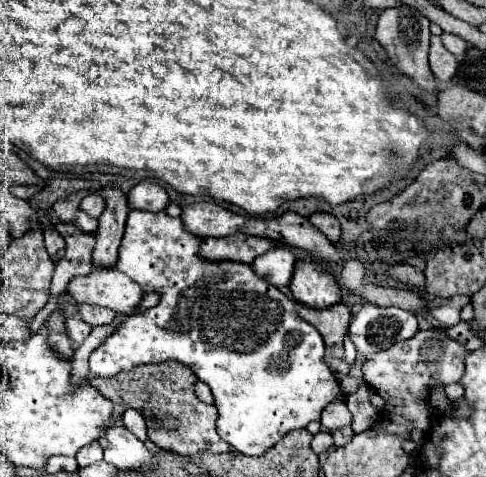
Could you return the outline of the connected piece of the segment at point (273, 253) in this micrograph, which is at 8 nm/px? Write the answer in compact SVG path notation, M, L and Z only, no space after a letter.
M278 247L278 249L270 249L268 253L256 257L252 267L256 275L264 277L268 283L276 285L278 289L286 289L294 273L294 263L296 263L294 253L290 249Z

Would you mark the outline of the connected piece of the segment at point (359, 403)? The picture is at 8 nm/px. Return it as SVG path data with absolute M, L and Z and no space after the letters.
M360 383L360 389L356 393L352 393L352 395L348 395L348 399L346 399L346 405L348 405L348 409L350 409L352 417L354 417L354 421L352 421L354 433L366 431L370 427L374 415L376 415L374 407L370 405L372 391L374 389L368 383Z

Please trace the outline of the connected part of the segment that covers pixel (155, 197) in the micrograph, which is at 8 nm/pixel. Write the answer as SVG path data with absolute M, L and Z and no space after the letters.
M142 181L136 187L132 187L132 191L128 193L128 203L130 207L138 207L144 211L164 211L168 205L168 193L162 185L158 185L156 181Z

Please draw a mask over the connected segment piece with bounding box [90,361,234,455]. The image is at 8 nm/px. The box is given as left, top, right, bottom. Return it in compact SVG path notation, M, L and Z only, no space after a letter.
M164 361L164 363L140 365L136 369L122 371L112 377L92 377L90 385L112 403L142 413L148 419L146 421L148 439L162 449L170 449L180 455L234 451L216 433L216 417L218 417L216 407L206 405L196 397L194 393L196 381L198 377L192 373L192 369L188 369L180 361Z

